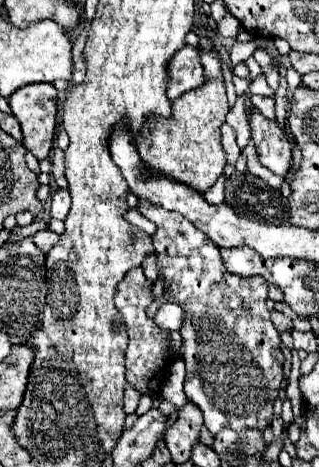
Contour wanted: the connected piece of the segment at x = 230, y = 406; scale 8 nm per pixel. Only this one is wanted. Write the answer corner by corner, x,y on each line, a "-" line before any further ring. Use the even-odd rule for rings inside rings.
140,201
138,211
158,225
152,237
158,269
166,277
170,301
184,309
180,335
184,343
184,393
188,401
202,409
204,425
214,435
222,429
238,433
246,429
264,431
272,421
272,405
284,377
282,365
272,355
272,349
282,345
282,341
270,323
266,279
244,279
228,273
218,245
210,243
210,239
182,215
146,201

